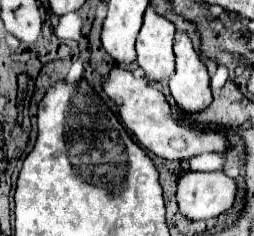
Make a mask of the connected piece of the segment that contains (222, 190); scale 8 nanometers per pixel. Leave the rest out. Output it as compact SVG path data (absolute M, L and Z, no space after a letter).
M222 170L186 172L178 182L178 208L190 220L208 220L226 212L238 194L238 184Z

